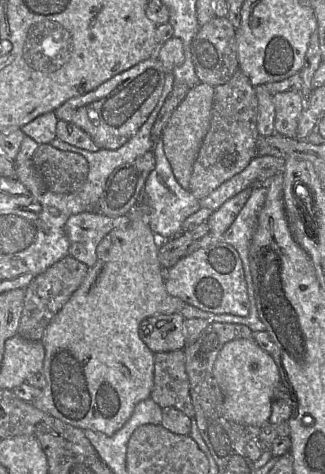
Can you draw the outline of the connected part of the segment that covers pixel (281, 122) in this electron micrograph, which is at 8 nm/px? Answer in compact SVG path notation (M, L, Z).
M286 91L273 94L275 107L275 131L286 137L295 138L304 99L300 92Z

